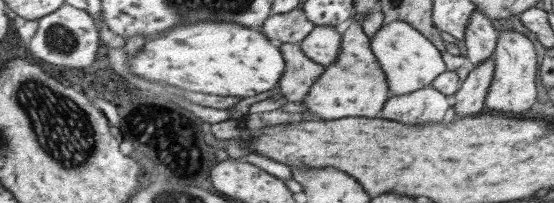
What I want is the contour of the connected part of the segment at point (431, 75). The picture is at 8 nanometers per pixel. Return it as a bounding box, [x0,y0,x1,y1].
[369,20,445,96]

